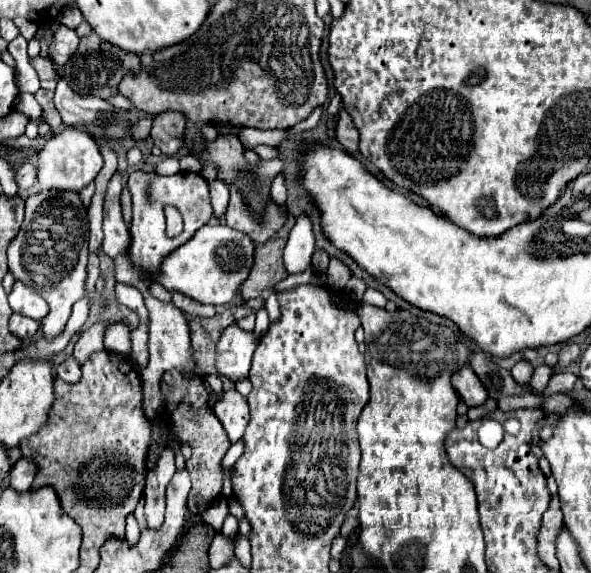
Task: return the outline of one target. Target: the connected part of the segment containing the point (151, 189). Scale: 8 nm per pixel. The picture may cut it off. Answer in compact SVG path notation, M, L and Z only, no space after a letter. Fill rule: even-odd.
M134 171L128 177L128 189L132 195L132 241L130 241L130 257L134 265L146 275L154 277L158 273L158 267L162 259L186 243L206 221L212 217L212 207L210 207L210 193L208 193L208 181L200 173L188 173L180 171L170 177L158 177L152 173L144 171ZM172 205L180 211L184 219L184 229L176 237L168 237L166 233L166 217L164 217L164 207Z

